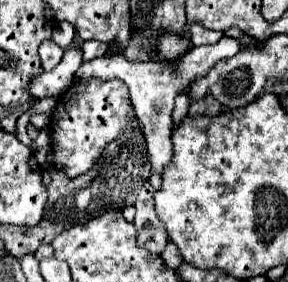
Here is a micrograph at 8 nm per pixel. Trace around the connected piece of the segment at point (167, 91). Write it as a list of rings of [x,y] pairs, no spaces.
[[[223,36],[219,42],[215,44],[207,44],[207,46],[191,46],[189,52],[181,54],[175,62],[155,62],[155,64],[131,64],[129,60],[123,58],[123,54],[113,54],[113,56],[101,56],[95,58],[91,62],[83,62],[81,68],[77,70],[75,78],[79,80],[91,80],[91,78],[99,78],[99,80],[111,80],[111,78],[119,78],[129,86],[129,94],[131,94],[131,102],[135,108],[135,116],[139,118],[145,138],[147,138],[147,152],[149,152],[149,160],[151,160],[151,170],[153,172],[163,172],[163,168],[171,162],[171,112],[173,112],[173,100],[179,92],[183,92],[183,88],[187,88],[187,84],[191,84],[191,80],[195,80],[195,76],[207,74],[211,64],[223,60],[223,58],[231,58],[241,50],[239,40]]]

